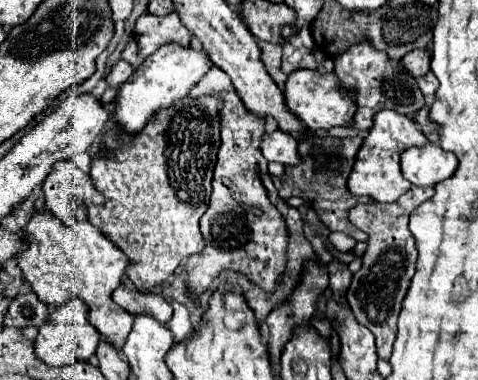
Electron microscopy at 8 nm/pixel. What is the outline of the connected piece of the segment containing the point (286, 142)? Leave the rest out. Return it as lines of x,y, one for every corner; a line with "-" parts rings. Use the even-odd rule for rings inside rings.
276,130
272,134
264,134
260,148
262,148
262,154
268,162
280,162
284,166
300,164
298,142
282,130

